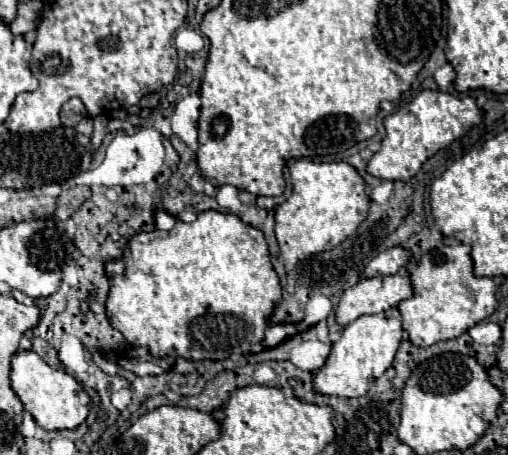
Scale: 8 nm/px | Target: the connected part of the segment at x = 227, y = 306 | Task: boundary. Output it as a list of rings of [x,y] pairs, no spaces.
[[[215,210],[201,212],[195,222],[177,222],[171,230],[139,232],[123,252],[125,272],[111,276],[107,294],[107,316],[125,340],[147,348],[155,358],[189,358],[189,360],[225,360],[233,354],[247,354],[251,344],[263,340],[275,304],[281,300],[281,284],[269,262],[263,234],[243,224],[235,214]]]

